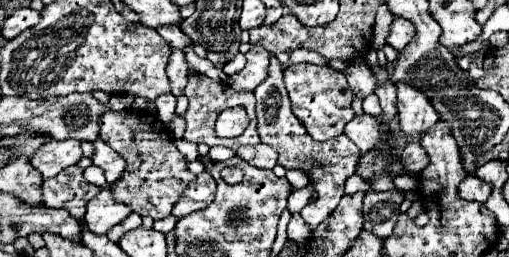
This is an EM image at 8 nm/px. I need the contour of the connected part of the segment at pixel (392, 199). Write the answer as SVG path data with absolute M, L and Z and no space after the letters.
M368 191L364 197L364 229L380 235L382 239L390 237L392 227L400 215L400 203L404 195L400 191Z

